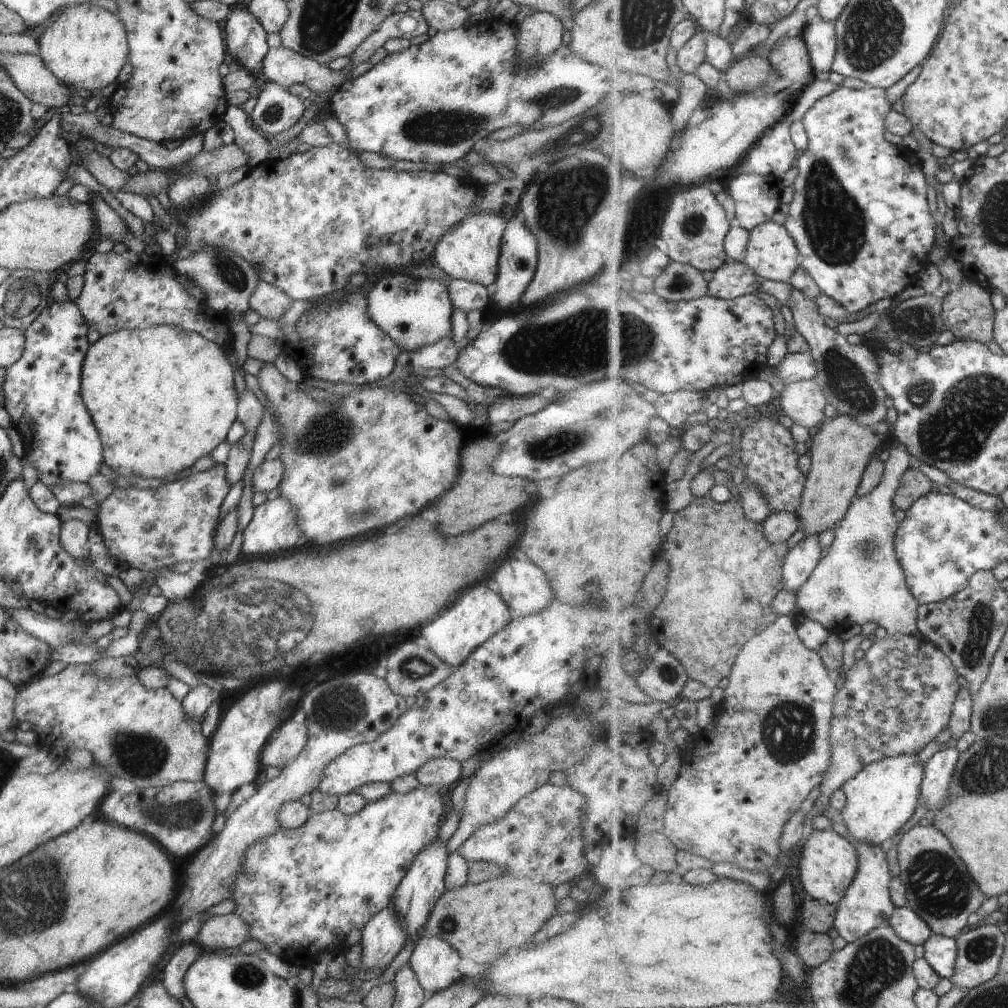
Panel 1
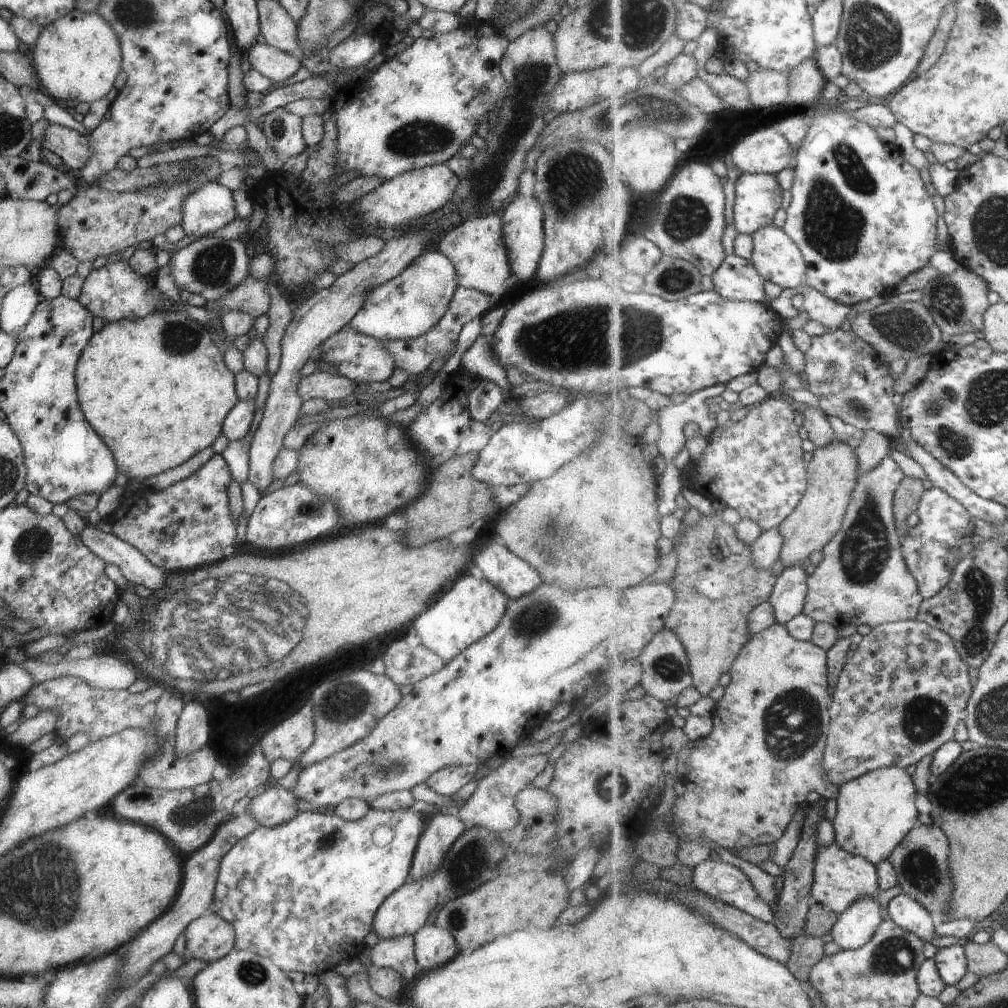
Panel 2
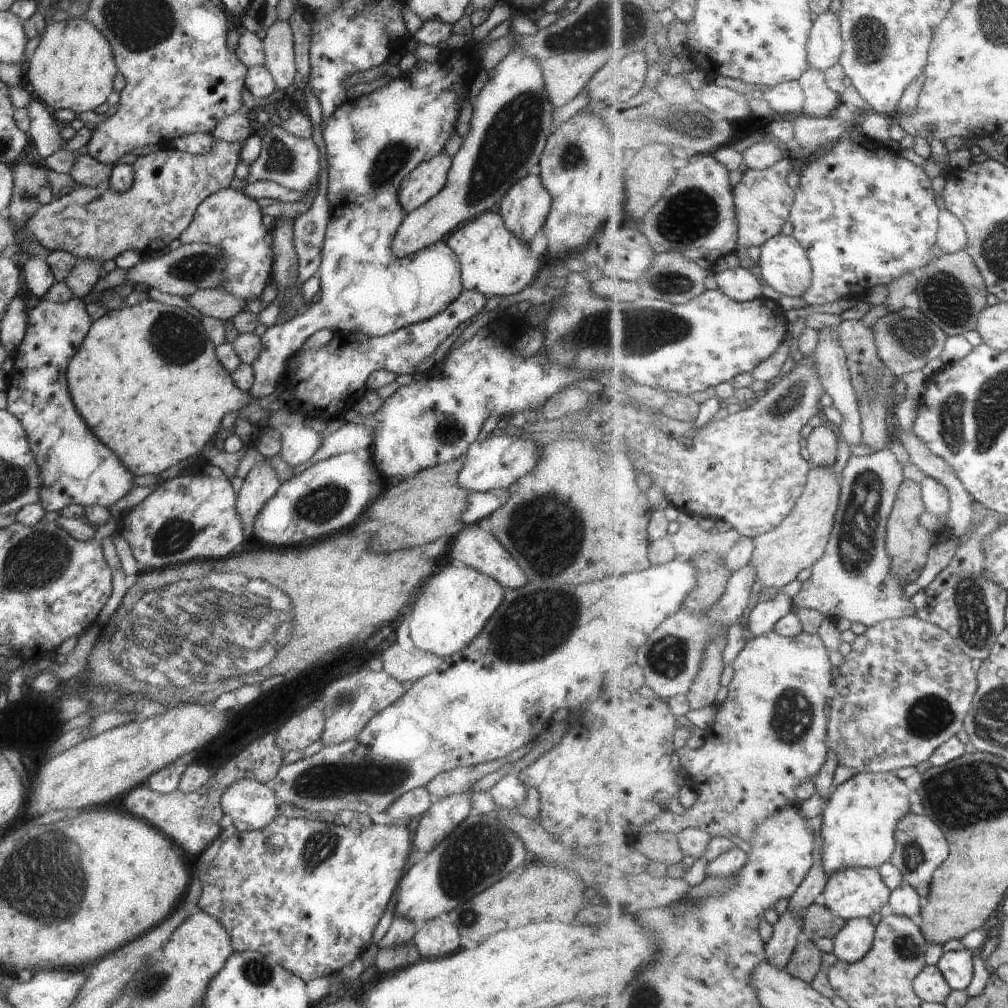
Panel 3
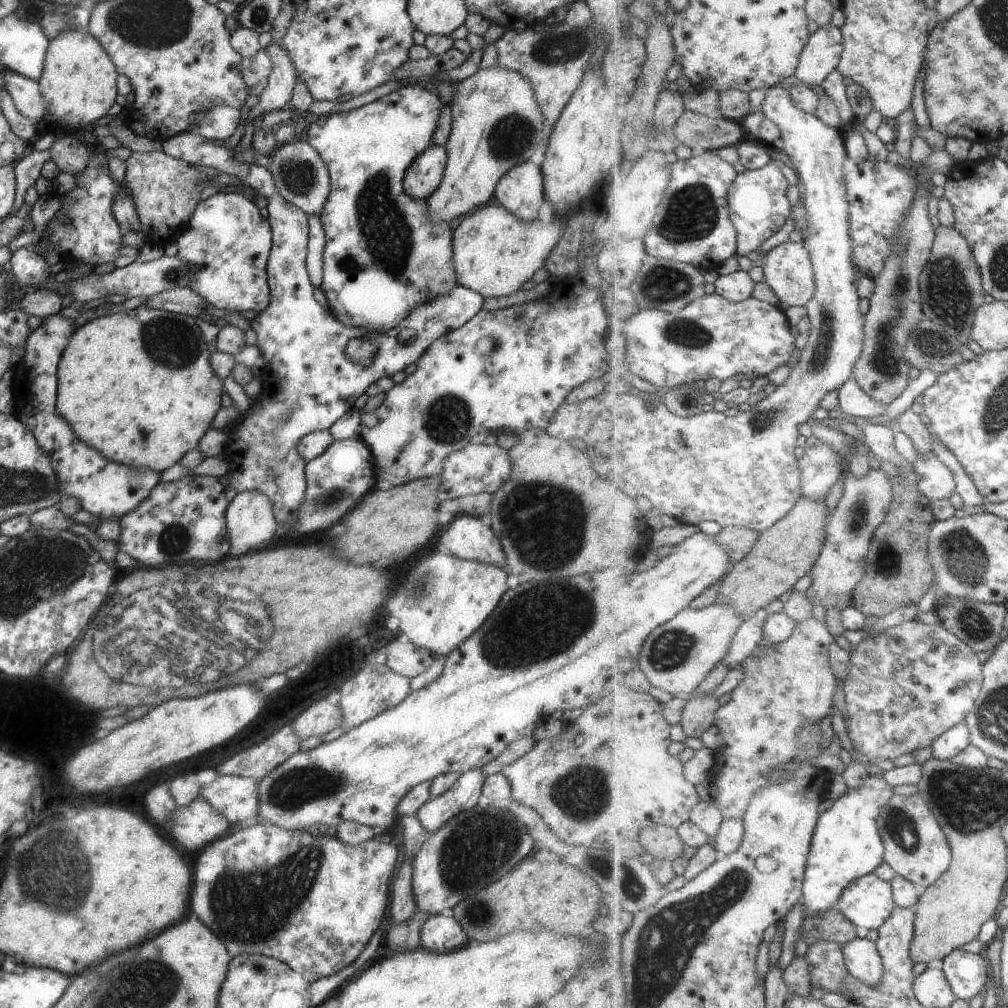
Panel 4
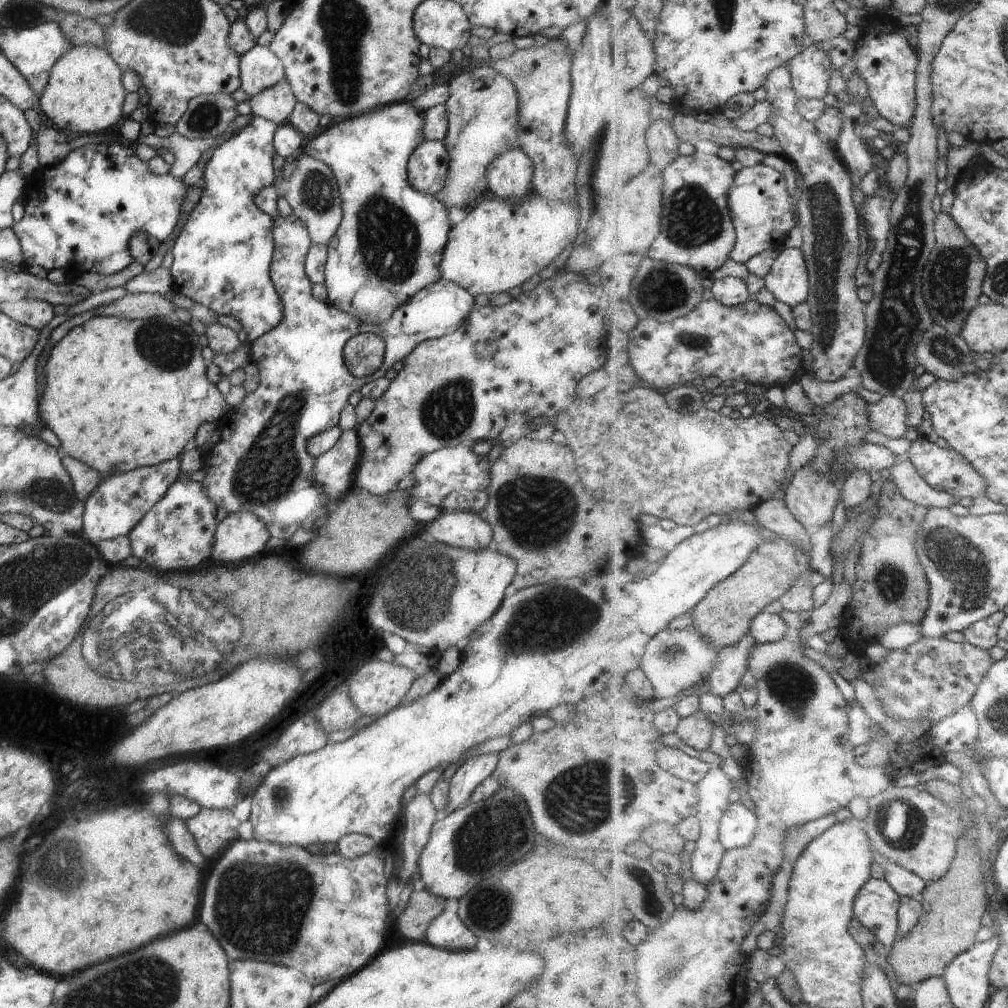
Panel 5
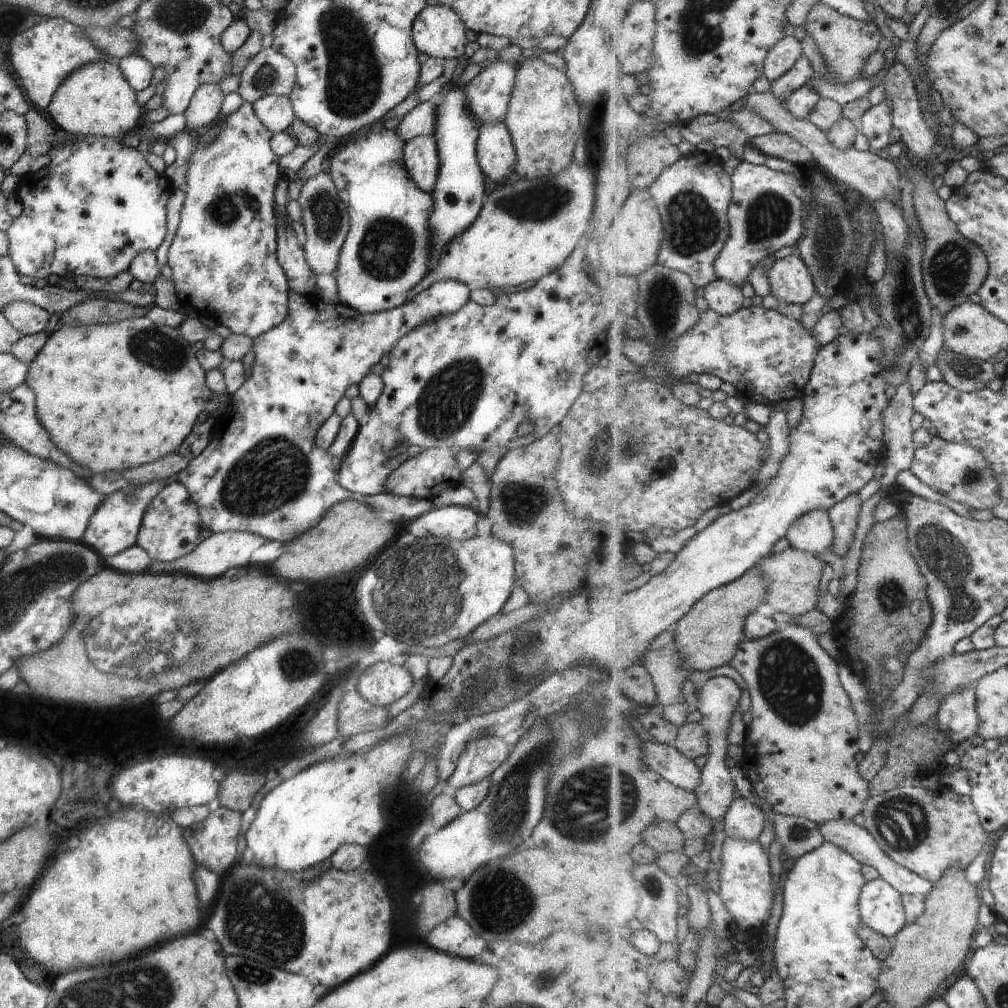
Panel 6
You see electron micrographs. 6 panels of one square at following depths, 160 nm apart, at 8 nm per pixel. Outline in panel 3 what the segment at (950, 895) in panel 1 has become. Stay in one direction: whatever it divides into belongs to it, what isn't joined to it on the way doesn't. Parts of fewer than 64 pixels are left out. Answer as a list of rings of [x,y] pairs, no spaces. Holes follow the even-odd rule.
[[[909,812],[909,815],[905,816],[900,824],[897,824],[896,852],[890,862],[901,870],[904,883],[917,888],[917,892],[921,892],[923,898],[929,896],[933,874],[947,858],[949,858],[949,842],[931,818]]]

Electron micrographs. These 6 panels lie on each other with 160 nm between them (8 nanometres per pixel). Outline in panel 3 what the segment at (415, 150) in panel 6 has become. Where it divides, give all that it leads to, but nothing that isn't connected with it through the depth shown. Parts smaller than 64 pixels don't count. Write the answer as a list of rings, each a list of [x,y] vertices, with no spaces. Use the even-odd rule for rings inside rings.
[[[443,150],[417,164],[399,184],[397,200],[401,208],[409,213],[435,196],[447,180],[449,166],[451,159]]]

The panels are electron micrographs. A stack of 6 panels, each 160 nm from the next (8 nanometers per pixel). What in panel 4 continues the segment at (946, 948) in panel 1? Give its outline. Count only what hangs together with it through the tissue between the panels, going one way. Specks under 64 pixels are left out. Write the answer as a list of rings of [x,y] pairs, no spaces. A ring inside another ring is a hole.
[[[959,949],[942,962],[942,972],[945,972],[953,993],[957,999],[967,1003],[991,980],[991,968],[983,954],[971,954]]]

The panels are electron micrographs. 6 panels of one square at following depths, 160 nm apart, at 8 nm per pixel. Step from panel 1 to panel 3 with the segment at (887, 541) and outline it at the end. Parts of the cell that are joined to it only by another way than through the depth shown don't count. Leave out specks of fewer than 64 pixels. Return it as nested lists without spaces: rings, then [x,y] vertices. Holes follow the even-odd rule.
[[[891,450],[850,456],[841,474],[840,508],[831,540],[825,556],[810,569],[810,579],[793,599],[795,606],[811,608],[833,622],[847,618],[867,628],[891,618],[918,614],[912,598],[903,592],[904,585],[893,578],[891,556],[885,548],[887,520],[905,480],[903,468]]]

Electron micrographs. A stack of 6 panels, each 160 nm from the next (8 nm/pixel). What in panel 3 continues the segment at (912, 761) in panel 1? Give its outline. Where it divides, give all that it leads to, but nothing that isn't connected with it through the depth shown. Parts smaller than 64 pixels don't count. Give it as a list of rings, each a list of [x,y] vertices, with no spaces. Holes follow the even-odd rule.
[[[860,773],[833,789],[822,811],[823,868],[831,876],[843,868],[879,869],[896,852],[897,824],[909,815],[911,790],[895,773]]]

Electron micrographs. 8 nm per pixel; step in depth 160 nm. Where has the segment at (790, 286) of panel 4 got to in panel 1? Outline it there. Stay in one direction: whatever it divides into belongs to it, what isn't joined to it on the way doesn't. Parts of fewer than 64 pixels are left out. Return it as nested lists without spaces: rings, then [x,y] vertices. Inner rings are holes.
[[[769,221],[751,232],[745,263],[766,280],[790,284],[801,266],[800,249],[785,225]]]

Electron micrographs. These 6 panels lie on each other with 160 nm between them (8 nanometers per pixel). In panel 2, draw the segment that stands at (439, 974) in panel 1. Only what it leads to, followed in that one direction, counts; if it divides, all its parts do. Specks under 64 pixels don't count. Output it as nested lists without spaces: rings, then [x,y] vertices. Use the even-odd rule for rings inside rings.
[[[424,924],[412,937],[414,957],[422,972],[445,964],[459,952],[451,934],[432,924]]]

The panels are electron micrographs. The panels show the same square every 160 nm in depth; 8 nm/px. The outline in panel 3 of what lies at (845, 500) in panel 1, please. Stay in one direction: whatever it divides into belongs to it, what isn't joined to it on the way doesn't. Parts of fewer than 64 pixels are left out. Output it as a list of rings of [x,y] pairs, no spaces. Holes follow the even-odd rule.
[[[812,468],[804,496],[801,496],[792,515],[774,530],[753,537],[755,550],[749,564],[755,568],[755,582],[760,584],[762,590],[782,590],[799,576],[801,570],[811,569],[823,559],[840,508],[840,482],[841,476],[833,468]]]

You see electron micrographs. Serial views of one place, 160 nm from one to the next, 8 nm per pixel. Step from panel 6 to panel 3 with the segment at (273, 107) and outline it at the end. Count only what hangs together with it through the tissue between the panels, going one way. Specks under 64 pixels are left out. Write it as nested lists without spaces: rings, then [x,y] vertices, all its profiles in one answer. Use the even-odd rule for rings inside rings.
[[[275,20],[265,31],[262,41],[263,67],[271,74],[275,89],[286,91],[295,76],[291,28],[283,20]]]

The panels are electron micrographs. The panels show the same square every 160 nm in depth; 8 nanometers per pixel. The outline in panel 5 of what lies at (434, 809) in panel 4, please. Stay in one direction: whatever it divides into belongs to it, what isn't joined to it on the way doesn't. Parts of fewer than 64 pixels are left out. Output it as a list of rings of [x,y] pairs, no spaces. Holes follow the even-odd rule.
[[[495,753],[467,758],[448,780],[447,806],[441,812],[436,812],[436,817],[441,819],[466,804],[473,788],[495,771],[498,760],[499,756]]]

